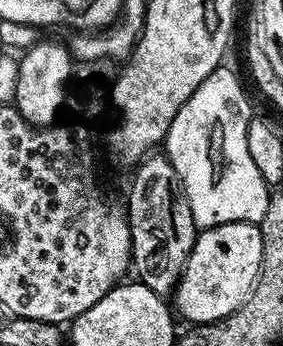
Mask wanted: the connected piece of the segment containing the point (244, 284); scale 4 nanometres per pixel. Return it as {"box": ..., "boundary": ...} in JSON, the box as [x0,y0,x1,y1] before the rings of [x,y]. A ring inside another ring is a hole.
{"box":[174,223,263,325],"boundary":[[[227,223],[201,230],[174,292],[179,318],[189,319],[192,325],[213,323],[237,311],[260,275],[263,248],[262,233],[254,223]]]}

